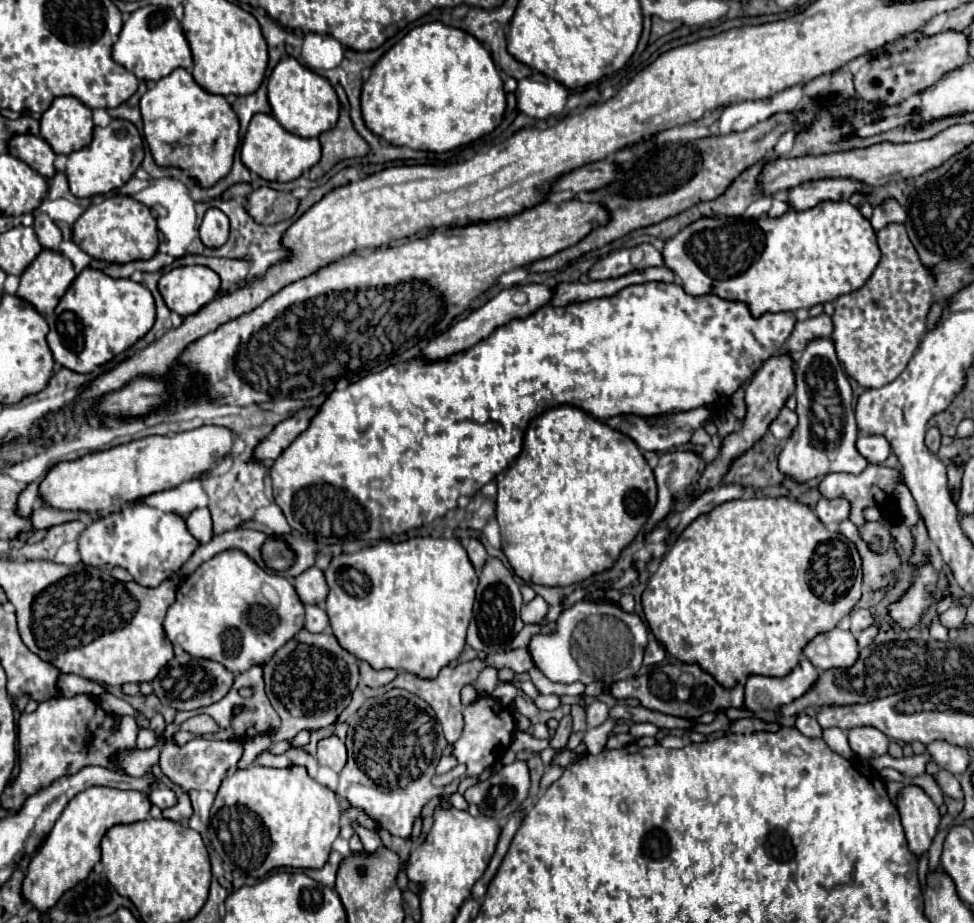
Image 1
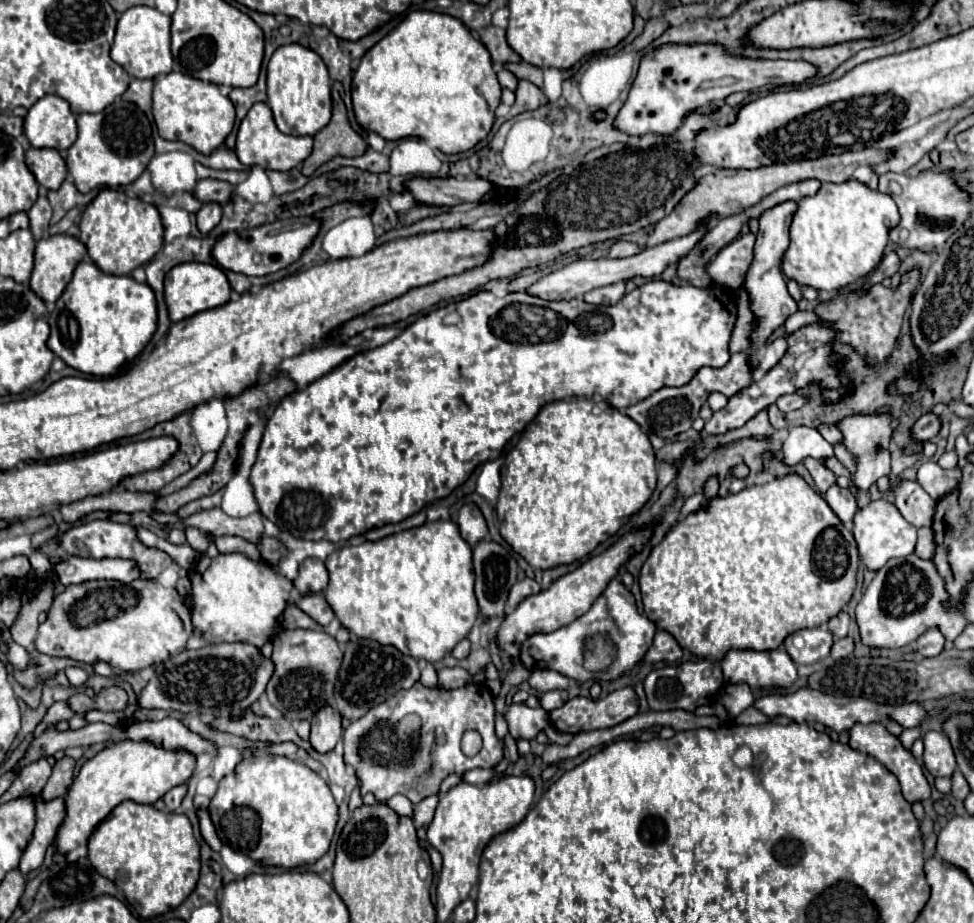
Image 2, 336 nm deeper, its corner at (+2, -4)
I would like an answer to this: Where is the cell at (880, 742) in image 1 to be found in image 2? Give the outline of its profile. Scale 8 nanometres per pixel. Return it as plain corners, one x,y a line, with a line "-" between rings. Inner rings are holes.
856,723
852,729
850,729
850,747
852,749
858,749
858,751
864,751
868,755
872,755
874,759
878,759
888,771
892,771
898,781
900,781
900,787
902,787
902,795
908,803
914,803
914,801
924,801
930,797
930,785
922,773
922,767
920,763
916,761
916,757
912,755
910,749
902,747
900,739
894,737
882,723
868,723
868,725
862,725
862,723

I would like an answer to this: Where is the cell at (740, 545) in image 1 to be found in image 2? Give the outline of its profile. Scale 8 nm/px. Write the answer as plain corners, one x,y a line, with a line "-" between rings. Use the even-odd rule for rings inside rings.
790,473
784,477
778,477
764,485
746,487
740,493
730,493
726,497
714,497
708,501
706,507
690,513
682,521
678,521
666,537
650,551
646,563
640,571
640,591
642,591
642,603
644,613
648,619
656,623
658,629
668,631
674,635
674,639
680,643
680,647
692,651
698,657
714,657
722,659
726,651
730,649
754,649
754,651
770,651
776,649
790,633
804,629
804,627
820,627
828,619
840,613
840,609
850,601
854,587
856,587
856,571
858,571
858,549
856,541
850,531
844,529
842,521
834,515
834,511
828,507
822,495
818,495
800,475

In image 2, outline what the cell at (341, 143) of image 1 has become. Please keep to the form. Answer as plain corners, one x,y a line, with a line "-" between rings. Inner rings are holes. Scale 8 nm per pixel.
334,83
332,93
332,119
330,123
314,135
314,151
302,163
302,175
310,177
322,163
336,155
358,157
366,151
366,141
348,125
346,107
342,101
342,85

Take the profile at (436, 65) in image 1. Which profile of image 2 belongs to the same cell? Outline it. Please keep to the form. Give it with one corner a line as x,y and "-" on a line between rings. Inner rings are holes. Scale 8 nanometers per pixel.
410,11
386,37
382,37
372,49
368,49
358,65
358,69
354,71
354,77
352,77
352,103
354,103
354,115
356,115
356,121
364,127
364,129
370,129
370,131
376,131
380,137
388,139
388,141
398,141
398,139
404,139
404,137
420,137
424,141
428,141
430,147
434,149
440,149
442,153
462,153
462,151
468,151
470,147
474,147
478,141
482,141
490,129
492,129
492,123
494,123
494,111
496,107
500,105
500,83
496,79
496,73
492,69
492,59
490,59
490,53
488,49
470,35
470,31
466,29
466,25
452,17
452,15
446,15
446,13
436,13
436,11

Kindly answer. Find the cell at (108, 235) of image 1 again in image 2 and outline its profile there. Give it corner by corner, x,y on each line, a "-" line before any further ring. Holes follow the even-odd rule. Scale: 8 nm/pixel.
104,189
82,213
80,241
104,273
130,275
136,267
146,265
162,249
164,227
156,205
144,203
142,199
130,199
122,191

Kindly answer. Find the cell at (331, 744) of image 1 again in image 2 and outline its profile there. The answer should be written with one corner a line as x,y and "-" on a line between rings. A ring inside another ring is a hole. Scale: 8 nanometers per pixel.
328,705
320,707
310,719
310,743
318,753
328,753
336,747
342,735
342,717

